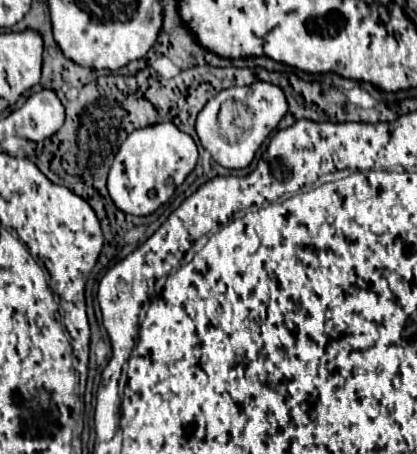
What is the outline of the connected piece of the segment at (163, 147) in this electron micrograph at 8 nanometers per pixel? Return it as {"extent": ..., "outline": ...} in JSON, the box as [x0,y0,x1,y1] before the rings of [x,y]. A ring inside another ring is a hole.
{"extent":[108,122,198,216],"outline":[[[172,122],[152,124],[134,130],[120,146],[110,172],[108,192],[114,204],[132,216],[148,216],[168,202],[174,190],[186,180],[198,162],[198,146],[186,132],[178,130]]]}

